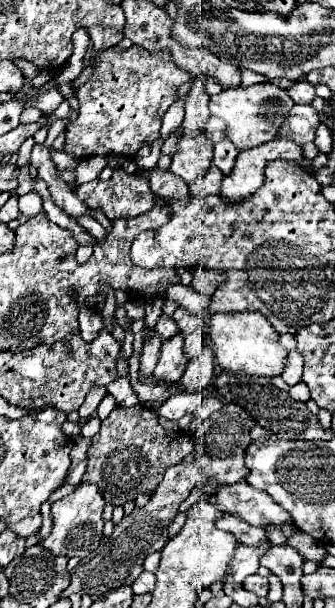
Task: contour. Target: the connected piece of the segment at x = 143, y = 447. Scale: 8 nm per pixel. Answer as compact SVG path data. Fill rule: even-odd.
M140 403L134 407L116 407L102 421L100 431L92 437L92 447L88 451L88 467L82 477L82 483L94 483L100 489L106 503L124 505L126 501L134 501L140 493L154 491L154 487L158 487L158 483L162 481L162 473L170 465L176 465L186 455L190 455L192 449L194 449L194 443L192 443L190 435L178 433L178 431L166 431L158 423L158 415L154 411L150 411L148 407L144 407Z

